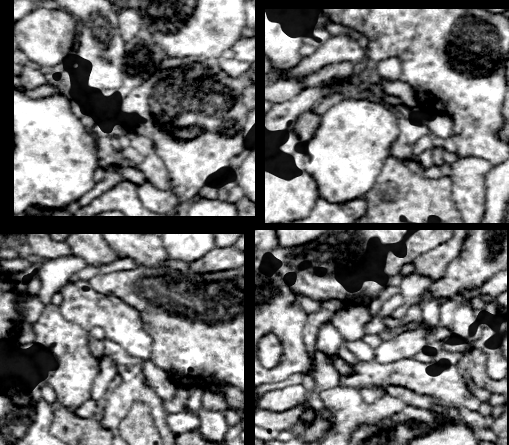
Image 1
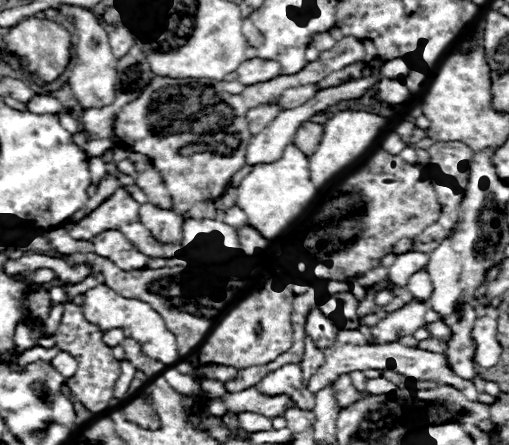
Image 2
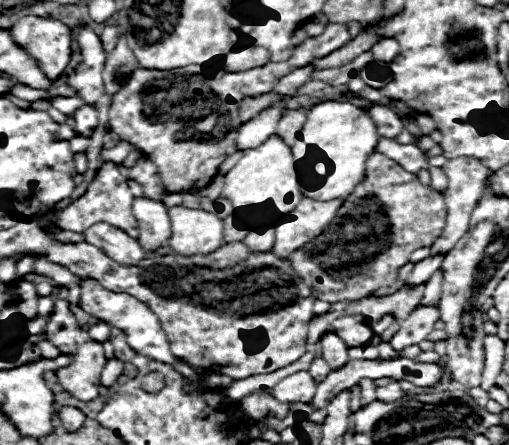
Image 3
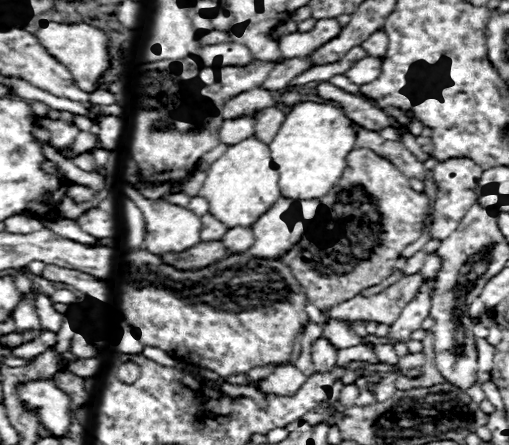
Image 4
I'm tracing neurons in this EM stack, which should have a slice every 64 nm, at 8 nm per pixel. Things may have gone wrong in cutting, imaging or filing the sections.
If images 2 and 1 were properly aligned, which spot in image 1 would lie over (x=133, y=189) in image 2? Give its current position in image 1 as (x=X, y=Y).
(x=136, y=172)

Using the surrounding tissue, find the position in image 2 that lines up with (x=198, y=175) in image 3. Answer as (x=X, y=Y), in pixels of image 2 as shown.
(x=209, y=185)

